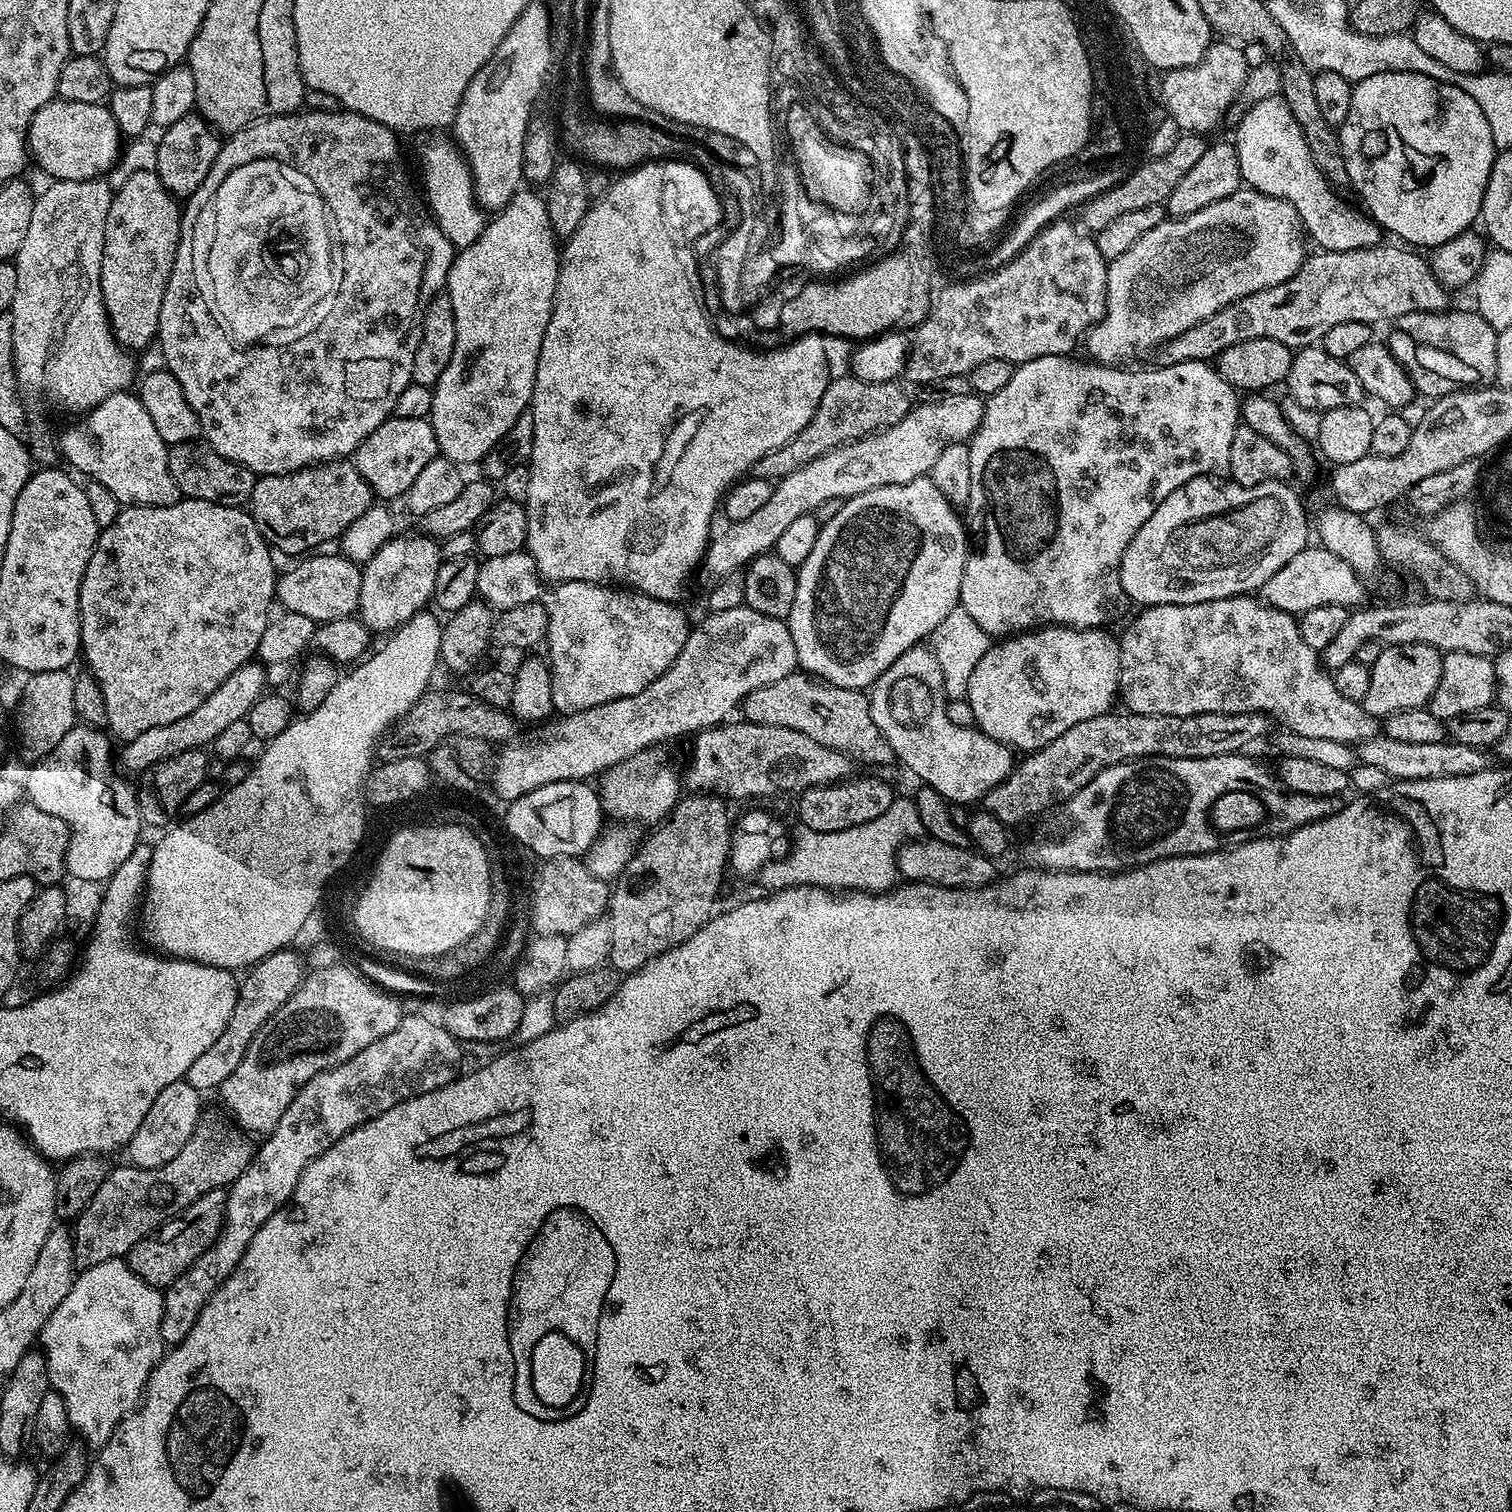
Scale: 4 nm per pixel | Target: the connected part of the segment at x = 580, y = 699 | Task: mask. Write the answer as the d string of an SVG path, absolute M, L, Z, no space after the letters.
M565 580L549 587L545 596L542 596L544 608L548 611L548 635L546 637L547 659L550 661L553 682L553 706L556 710L579 710L590 706L602 706L602 702L614 702L614 698L626 698L630 694L638 694L650 682L654 682L663 672L676 661L678 654L684 649L684 643L690 631L688 616L675 603L666 600L656 600L653 596L646 596L635 590L621 590L616 586L591 584L581 580Z

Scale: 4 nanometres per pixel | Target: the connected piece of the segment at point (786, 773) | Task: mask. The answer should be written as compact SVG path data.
M732 723L717 724L715 728L695 733L688 769L682 772L683 783L687 787L689 784L693 793L715 794L729 801L752 800L755 796L776 796L779 792L799 794L808 788L847 781L853 775L854 762L846 754L830 750L822 746L822 742L814 742L814 738L806 738L806 734L798 734L798 730Z

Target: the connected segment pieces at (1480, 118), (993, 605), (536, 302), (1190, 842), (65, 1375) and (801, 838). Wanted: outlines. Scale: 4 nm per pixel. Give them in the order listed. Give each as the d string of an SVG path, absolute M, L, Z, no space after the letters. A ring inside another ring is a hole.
M1413 72L1370 74L1370 78L1355 81L1350 114L1346 114L1346 122L1339 125L1338 131L1351 191L1360 195L1363 211L1387 235L1389 232L1397 236L1392 238L1413 249L1431 250L1450 242L1450 238L1458 238L1480 220L1480 207L1498 149L1482 106L1457 84L1444 84Z
M1046 354L1042 358L1034 358L1033 360L1026 361L1024 364L1015 365L1012 370L1010 382L1006 382L1006 386L1002 386L1002 390L998 390L998 394L987 397L984 413L982 414L982 422L978 426L976 433L967 441L968 449L970 450L970 498L966 505L966 511L968 511L968 516L966 512L966 528L974 539L971 541L968 549L966 570L962 574L962 590L960 591L959 607L964 608L966 614L970 614L970 618L974 618L974 622L978 622L978 626L982 626L982 630L986 630L988 635L993 638L1007 638L1013 634L1019 634L1045 626L1103 629L1105 626L1108 626L1111 620L1118 619L1127 608L1130 608L1129 598L1122 590L1122 582L1120 581L1122 554L1126 554L1126 546L1130 546L1130 538L1134 538L1134 534L1138 534L1138 530L1142 530L1142 526L1149 520L1150 514L1154 514L1154 510L1158 510L1158 506L1162 506L1162 502L1166 502L1168 495L1178 486L1182 486L1199 476L1224 478L1228 476L1228 471L1230 470L1230 446L1234 439L1234 430L1242 423L1242 400L1238 395L1237 389L1232 388L1230 382L1226 382L1226 378L1218 375L1215 367L1211 363L1203 360L1187 360L1186 362L1178 362L1177 364L1156 366L1153 372L1124 372L1128 370L1120 366L1105 366L1095 362L1083 364L1080 360L1072 359L1076 358L1073 358L1071 355L1055 356L1054 354Z
M527 190L516 192L512 196L510 203L505 208L499 209L493 215L496 216L493 220L491 217L485 223L479 238L470 246L461 248L455 253L452 265L448 271L446 294L450 298L450 306L454 306L454 326L458 329L458 336L454 338L454 354L451 356L446 370L442 370L442 378L438 378L438 382L432 388L432 415L430 419L439 455L450 458L454 463L461 466L476 464L479 460L481 463L481 461L487 458L496 445L500 443L500 440L506 434L506 430L510 430L510 426L514 426L514 422L518 422L518 418L523 412L529 411L532 402L538 354L542 350L542 338L546 334L546 326L550 322L550 314L556 298L560 252L558 251L558 237L550 226L550 214L546 214L543 195L536 190L528 191L532 192L527 192Z
M1233 754L1230 756L1215 756L1214 758L1170 758L1169 756L1147 756L1145 760L1127 760L1121 764L1110 766L1099 772L1078 794L1069 798L1063 805L1062 812L1072 819L1072 825L1065 836L1056 836L1053 840L1044 840L1037 848L1032 848L1028 856L1033 865L1046 872L1129 872L1131 868L1141 868L1150 862L1158 862L1171 856L1205 856L1208 852L1219 852L1222 848L1244 844L1248 840L1261 840L1267 836L1288 836L1307 824L1325 820L1333 816L1342 807L1337 797L1314 798L1310 794L1298 794L1281 785L1275 775L1272 776L1256 760L1251 760L1248 754Z
M121 1258L119 1260L111 1260L110 1262L98 1262L98 1266L85 1268L77 1275L70 1286L70 1294L66 1294L66 1298L62 1298L62 1302L58 1302L58 1310L54 1310L54 1314L50 1314L46 1326L40 1331L38 1344L46 1358L48 1383L51 1391L57 1392L66 1402L75 1435L85 1445L99 1450L115 1434L117 1428L120 1427L120 1421L127 1418L130 1413L135 1412L141 1403L142 1393L147 1389L150 1374L154 1371L156 1364L162 1359L166 1351L166 1345L162 1342L162 1334L160 1333L162 1330L163 1309L163 1291L154 1286L150 1286L146 1282L142 1282L142 1278L138 1278L138 1274L134 1274L134 1270L130 1270L127 1259Z
M897 798L882 814L882 818L874 818L874 822L862 822L862 826L850 826L850 830L834 830L833 832L819 832L801 827L800 833L793 835L790 847L785 856L779 860L771 860L765 868L760 869L758 881L761 889L769 893L781 892L794 886L814 886L826 888L837 894L850 892L890 892L898 884L896 870L896 855L903 844L910 840L919 840L924 836L922 818L918 818L915 799Z

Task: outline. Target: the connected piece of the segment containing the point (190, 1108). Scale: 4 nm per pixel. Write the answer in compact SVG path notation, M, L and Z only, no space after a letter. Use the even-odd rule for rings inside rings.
M187 1079L170 1082L170 1086L166 1086L166 1090L158 1094L158 1098L154 1098L154 1106L150 1106L146 1118L142 1118L142 1126L138 1126L134 1138L130 1138L126 1149L126 1155L132 1159L129 1161L137 1168L166 1166L166 1162L170 1162L170 1158L177 1156L182 1146L190 1142L196 1125L200 1123L200 1100L202 1094L194 1090L194 1086L190 1086Z

